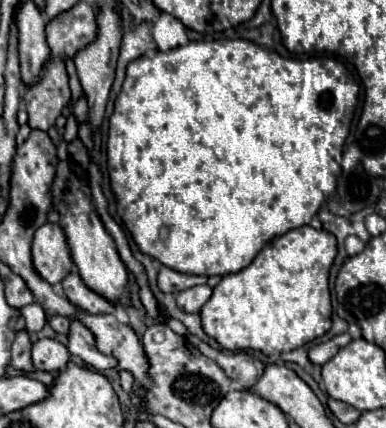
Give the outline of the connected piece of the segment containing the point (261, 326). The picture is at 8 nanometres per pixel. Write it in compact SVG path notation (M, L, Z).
M304 225L272 239L246 269L222 277L222 281L214 287L212 297L200 311L206 335L214 337L224 349L230 351L254 349L262 351L264 355L270 355L272 351L278 353L292 351L322 337L332 325L328 271L334 257L336 257L336 237L324 229L316 231L310 225Z

